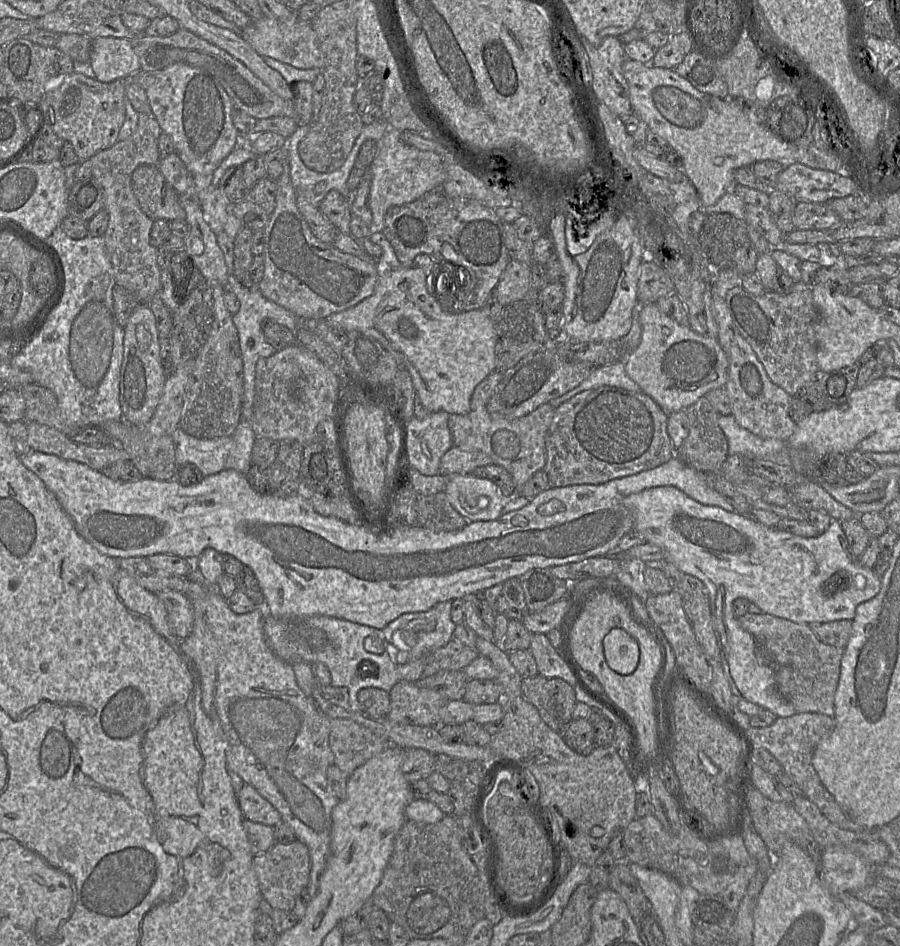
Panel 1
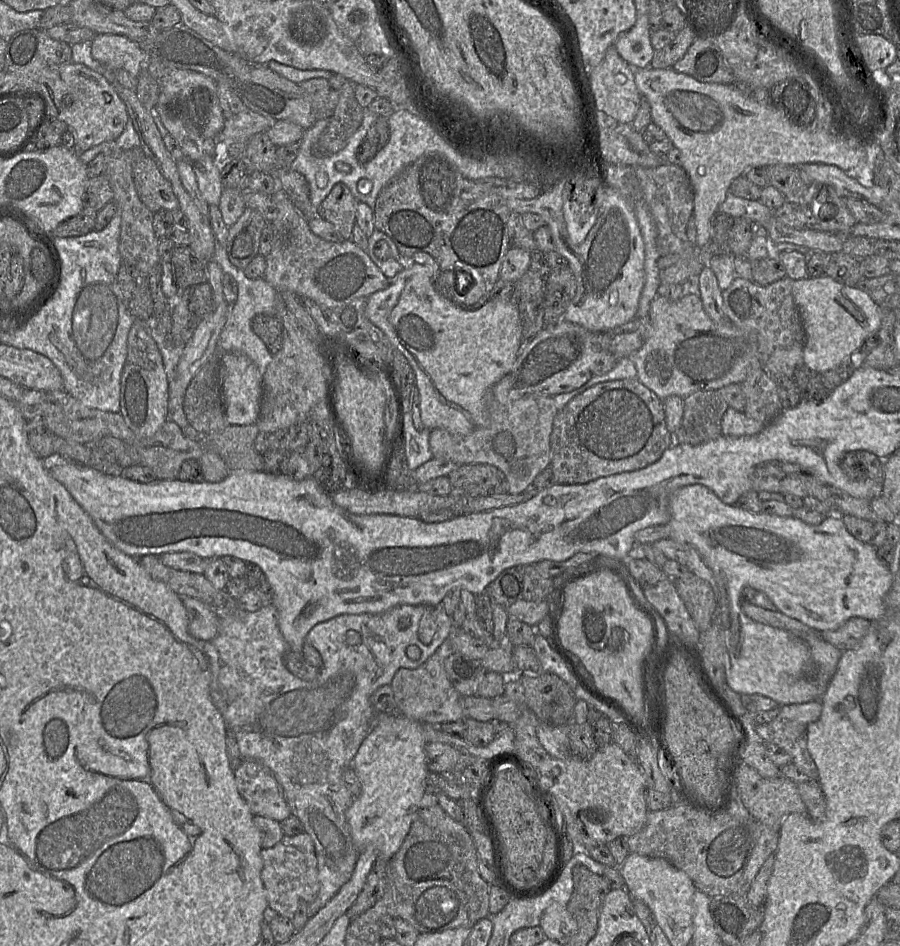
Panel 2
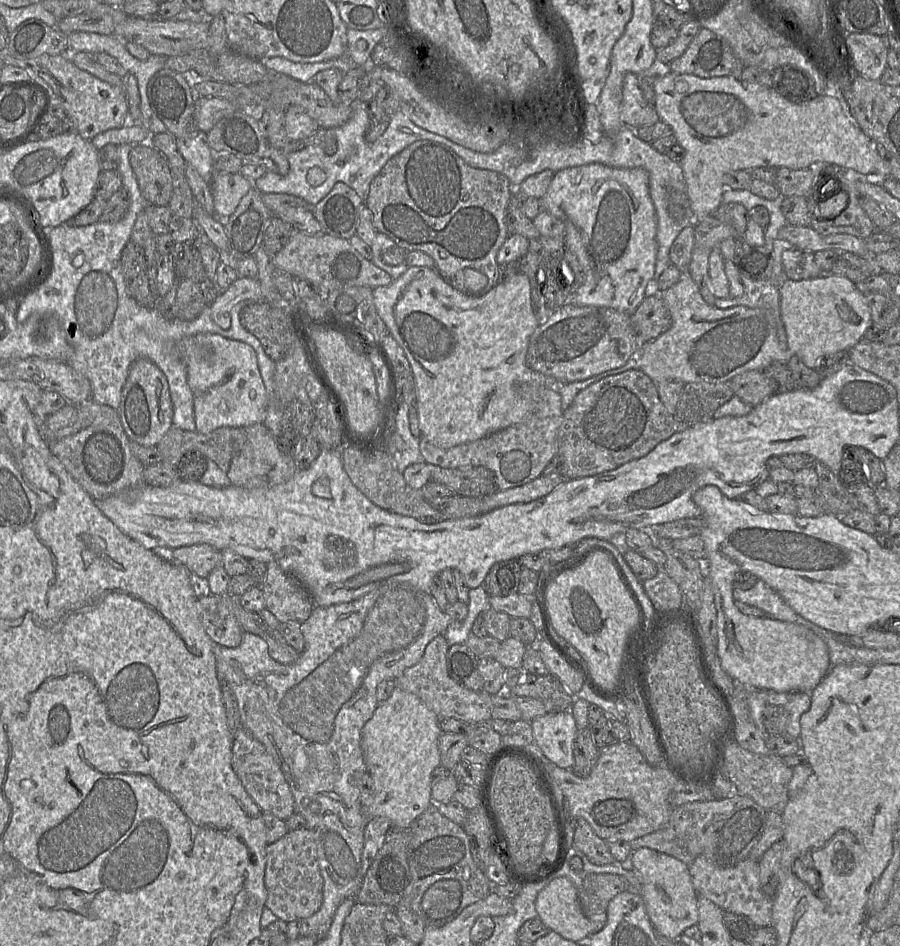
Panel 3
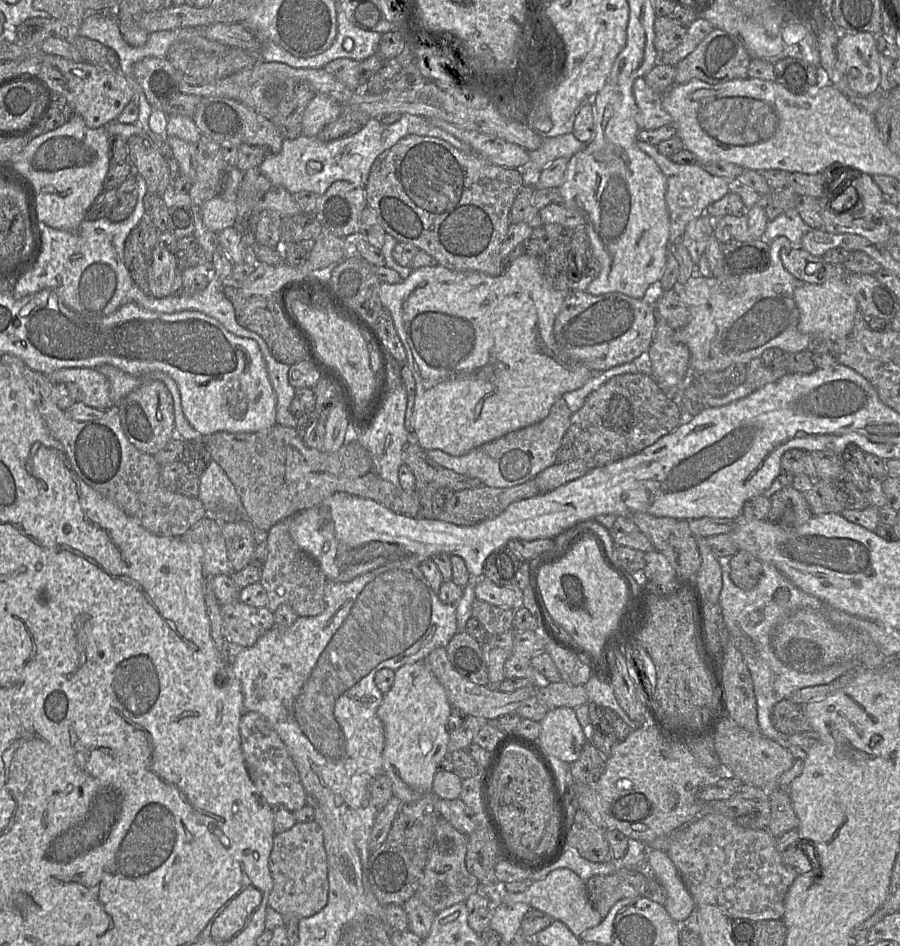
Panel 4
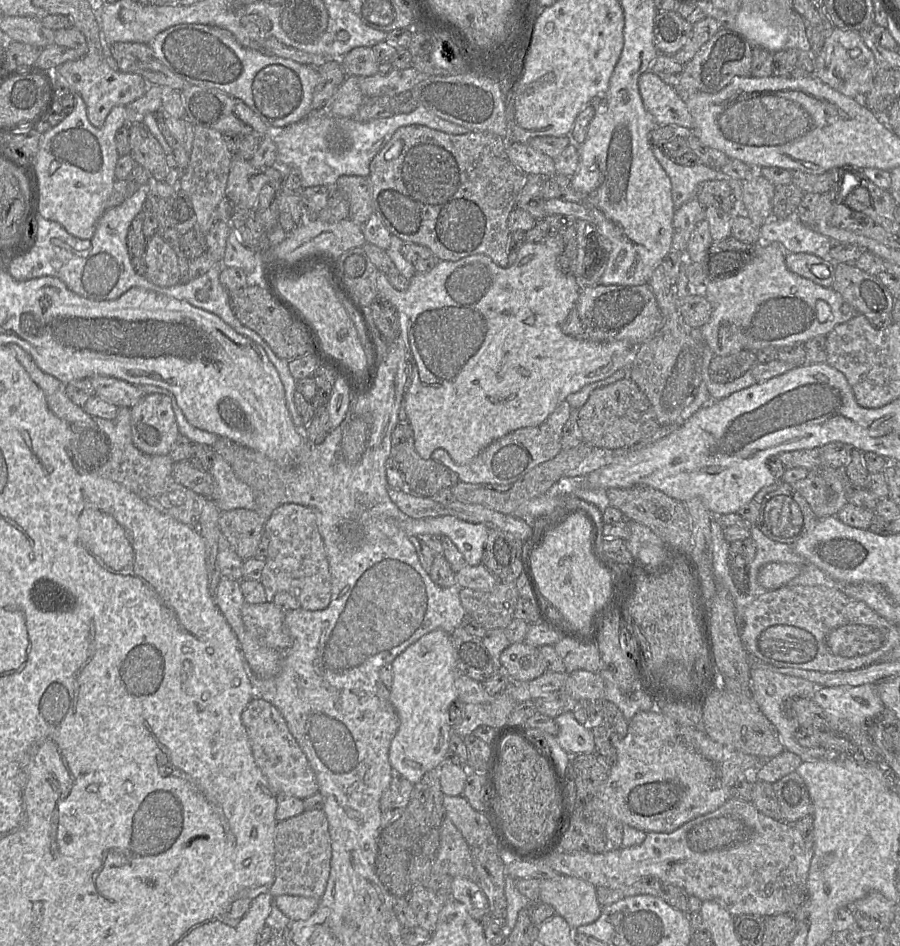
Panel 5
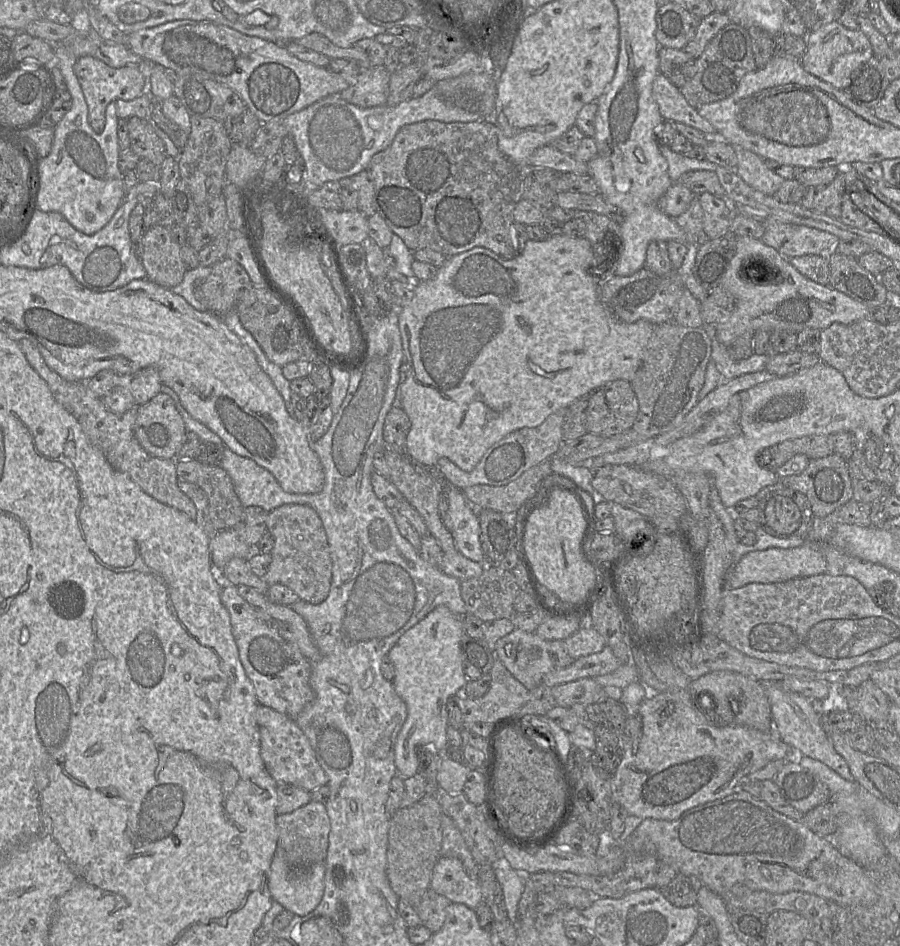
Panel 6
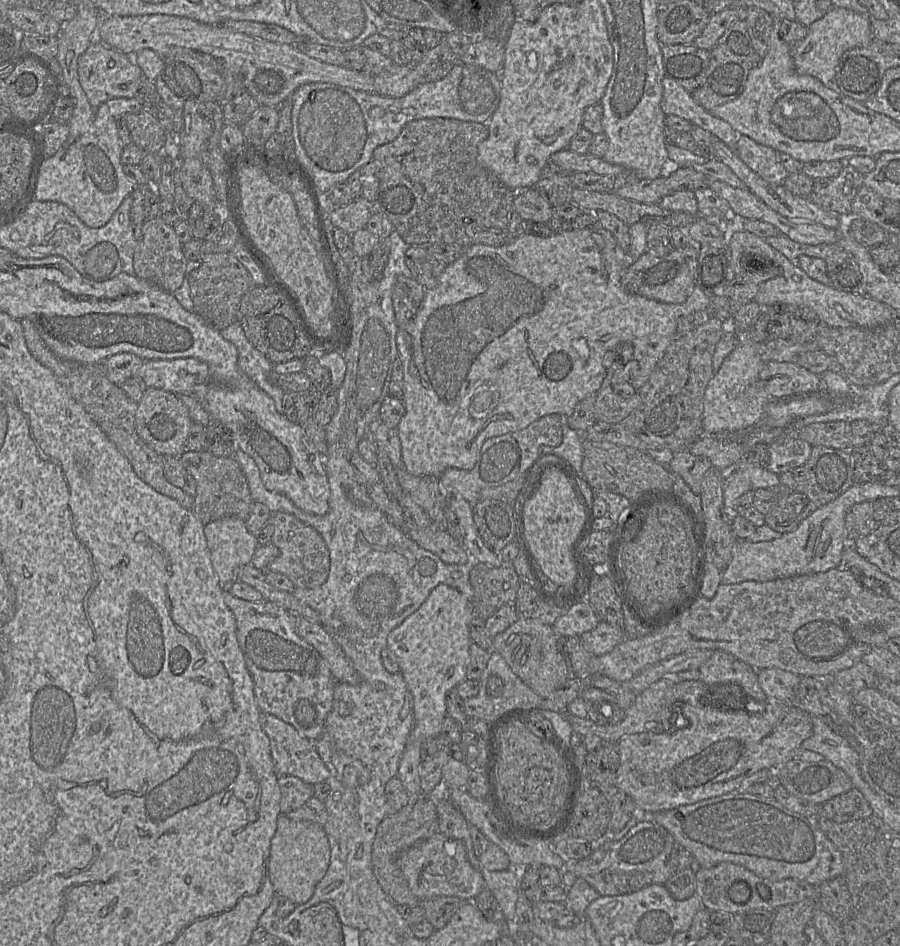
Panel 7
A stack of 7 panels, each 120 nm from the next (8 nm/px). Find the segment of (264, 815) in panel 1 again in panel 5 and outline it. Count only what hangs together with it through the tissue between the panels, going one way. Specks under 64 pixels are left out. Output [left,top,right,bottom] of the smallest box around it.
[241,697,319,799]

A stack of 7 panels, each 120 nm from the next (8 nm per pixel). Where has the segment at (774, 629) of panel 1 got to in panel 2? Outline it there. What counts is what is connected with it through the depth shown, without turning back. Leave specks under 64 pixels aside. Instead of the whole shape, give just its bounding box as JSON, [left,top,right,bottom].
[741,601,842,698]

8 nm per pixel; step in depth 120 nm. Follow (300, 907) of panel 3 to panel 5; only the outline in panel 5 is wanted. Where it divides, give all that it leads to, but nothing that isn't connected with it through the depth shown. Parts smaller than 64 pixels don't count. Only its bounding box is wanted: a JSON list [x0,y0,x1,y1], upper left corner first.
[273,809,331,899]

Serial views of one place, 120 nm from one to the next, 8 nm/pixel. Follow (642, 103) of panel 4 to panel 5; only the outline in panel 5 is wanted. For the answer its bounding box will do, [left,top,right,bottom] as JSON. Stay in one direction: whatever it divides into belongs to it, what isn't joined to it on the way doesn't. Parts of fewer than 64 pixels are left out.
[638,71,694,132]

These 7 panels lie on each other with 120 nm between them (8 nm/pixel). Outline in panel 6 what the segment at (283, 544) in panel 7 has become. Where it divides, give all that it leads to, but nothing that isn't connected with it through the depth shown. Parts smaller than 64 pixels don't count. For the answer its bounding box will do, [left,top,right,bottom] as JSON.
[261,504,332,604]

